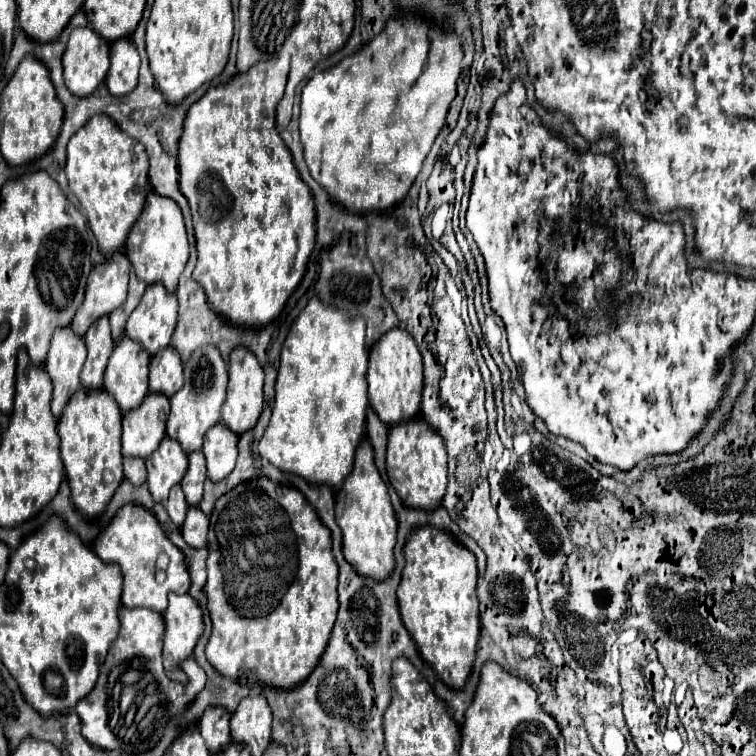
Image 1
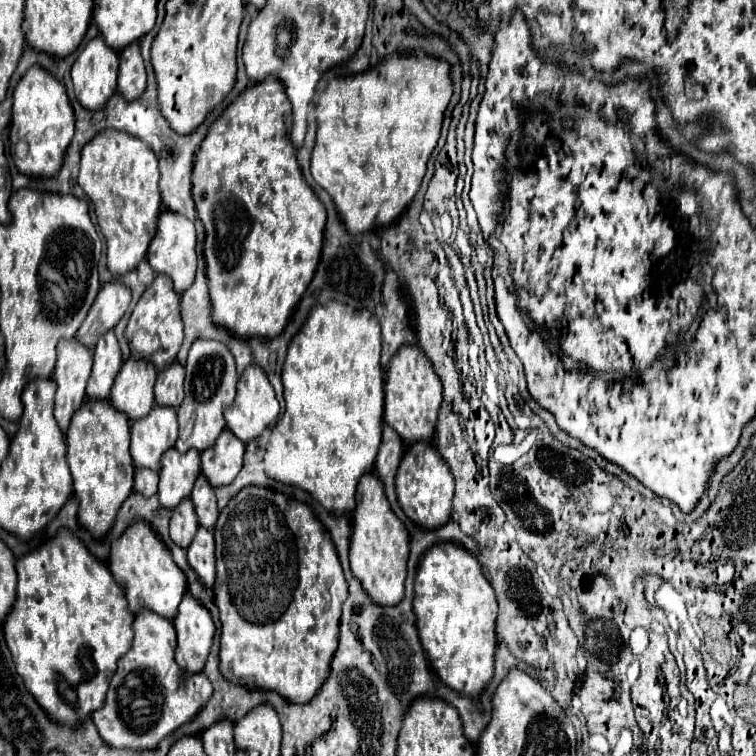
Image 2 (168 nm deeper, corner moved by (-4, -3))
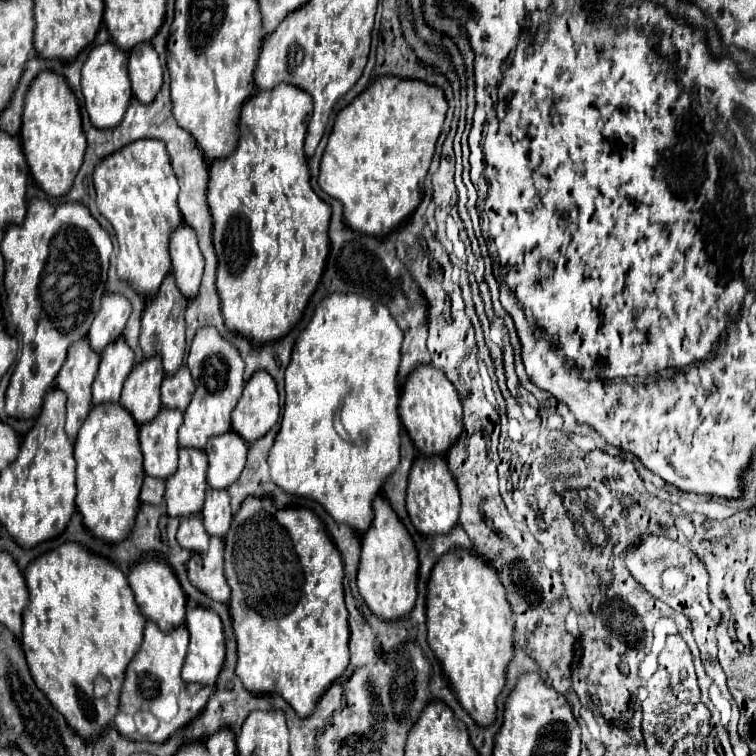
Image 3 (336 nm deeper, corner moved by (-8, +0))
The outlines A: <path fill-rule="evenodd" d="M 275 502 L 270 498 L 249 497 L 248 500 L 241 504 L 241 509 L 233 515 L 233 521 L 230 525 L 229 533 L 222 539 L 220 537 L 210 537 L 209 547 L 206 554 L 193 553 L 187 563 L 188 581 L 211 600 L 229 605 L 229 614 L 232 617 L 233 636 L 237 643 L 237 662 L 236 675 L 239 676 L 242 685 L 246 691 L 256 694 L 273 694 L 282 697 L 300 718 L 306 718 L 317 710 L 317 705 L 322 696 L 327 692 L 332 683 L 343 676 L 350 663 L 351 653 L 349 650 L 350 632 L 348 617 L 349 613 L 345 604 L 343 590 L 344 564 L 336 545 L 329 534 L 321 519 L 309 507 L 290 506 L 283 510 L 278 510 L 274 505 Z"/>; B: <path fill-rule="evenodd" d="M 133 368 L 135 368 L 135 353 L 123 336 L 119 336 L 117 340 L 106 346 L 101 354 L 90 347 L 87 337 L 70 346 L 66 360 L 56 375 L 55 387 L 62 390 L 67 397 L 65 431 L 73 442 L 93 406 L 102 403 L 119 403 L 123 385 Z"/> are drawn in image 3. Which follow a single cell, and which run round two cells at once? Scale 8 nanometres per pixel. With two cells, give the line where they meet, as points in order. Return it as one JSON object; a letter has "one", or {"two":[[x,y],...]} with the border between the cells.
{"A":{"two":[[223,539],[224,574],[230,588],[229,604]]},"B":{"two":[[101,354],[91,386],[93,405]]}}

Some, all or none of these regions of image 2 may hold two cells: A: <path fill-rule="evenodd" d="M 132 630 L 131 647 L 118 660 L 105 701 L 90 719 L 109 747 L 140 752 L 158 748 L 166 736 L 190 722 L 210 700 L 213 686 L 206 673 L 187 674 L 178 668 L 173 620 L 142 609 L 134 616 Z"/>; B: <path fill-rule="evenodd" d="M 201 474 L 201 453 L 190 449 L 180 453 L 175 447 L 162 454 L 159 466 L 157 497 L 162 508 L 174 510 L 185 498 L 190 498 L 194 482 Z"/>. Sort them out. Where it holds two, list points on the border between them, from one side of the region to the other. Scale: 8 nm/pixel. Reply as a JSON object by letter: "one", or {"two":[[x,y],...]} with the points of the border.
{"A":"one","B":"one"}

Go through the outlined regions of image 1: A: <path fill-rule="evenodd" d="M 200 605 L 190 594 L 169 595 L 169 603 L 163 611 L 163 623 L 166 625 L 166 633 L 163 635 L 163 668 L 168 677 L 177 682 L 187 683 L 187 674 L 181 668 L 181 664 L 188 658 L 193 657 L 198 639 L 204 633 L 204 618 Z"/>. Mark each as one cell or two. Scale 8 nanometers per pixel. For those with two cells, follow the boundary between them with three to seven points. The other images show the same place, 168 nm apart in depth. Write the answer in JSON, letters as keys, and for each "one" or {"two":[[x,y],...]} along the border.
{"A":"one"}

